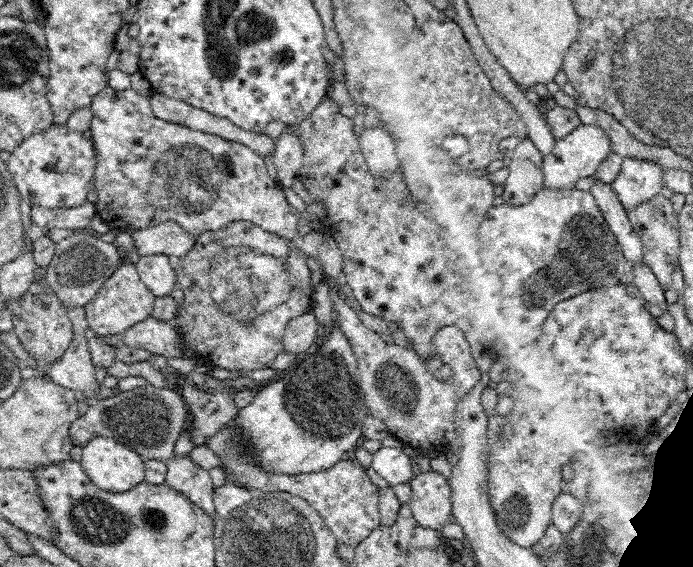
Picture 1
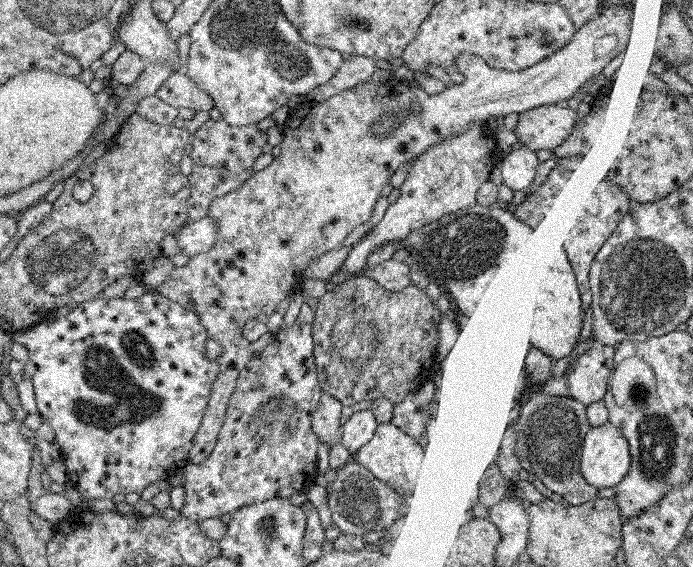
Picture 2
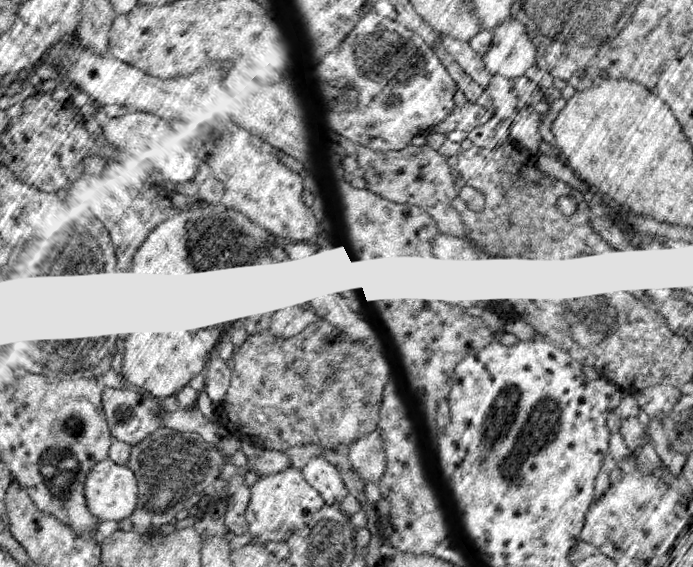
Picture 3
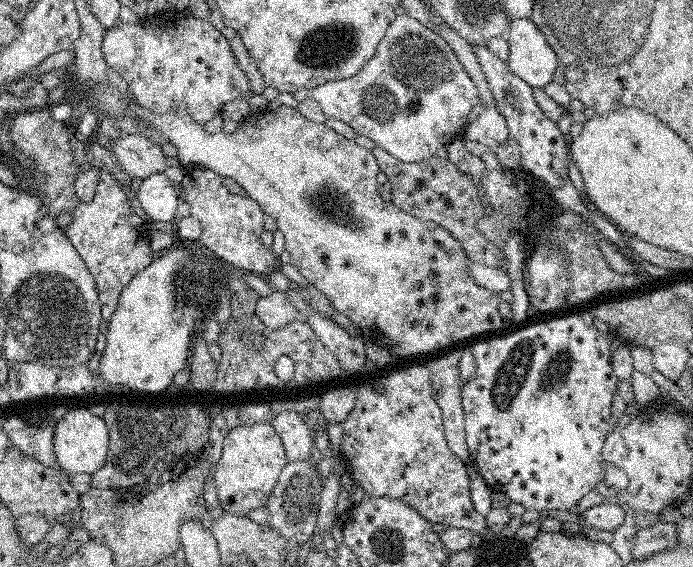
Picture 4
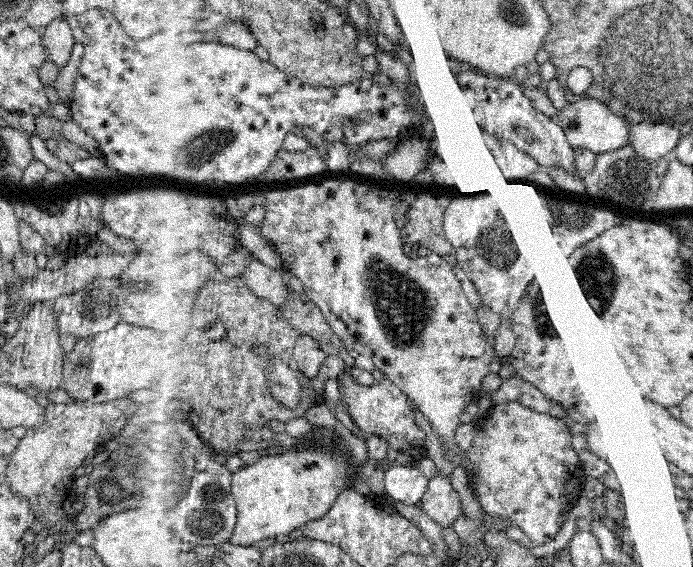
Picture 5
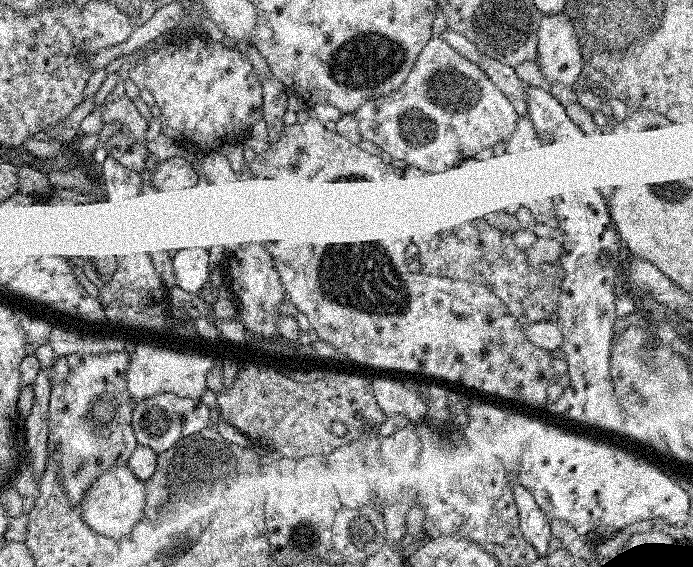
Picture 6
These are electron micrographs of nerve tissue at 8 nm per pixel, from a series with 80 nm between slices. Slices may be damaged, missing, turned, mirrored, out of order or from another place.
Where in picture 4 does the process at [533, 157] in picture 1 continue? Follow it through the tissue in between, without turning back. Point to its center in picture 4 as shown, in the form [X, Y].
[491, 129]

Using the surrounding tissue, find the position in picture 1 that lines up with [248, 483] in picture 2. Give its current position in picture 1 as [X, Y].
[122, 155]

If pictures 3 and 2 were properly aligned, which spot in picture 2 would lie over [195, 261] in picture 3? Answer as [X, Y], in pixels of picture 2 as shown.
[486, 260]

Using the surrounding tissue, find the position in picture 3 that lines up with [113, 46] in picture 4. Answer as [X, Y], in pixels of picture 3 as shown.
[120, 31]

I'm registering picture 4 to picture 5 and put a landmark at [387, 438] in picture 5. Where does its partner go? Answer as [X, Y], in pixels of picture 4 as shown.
[204, 214]

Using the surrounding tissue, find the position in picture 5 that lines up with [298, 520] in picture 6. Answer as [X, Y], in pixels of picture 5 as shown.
[97, 369]

